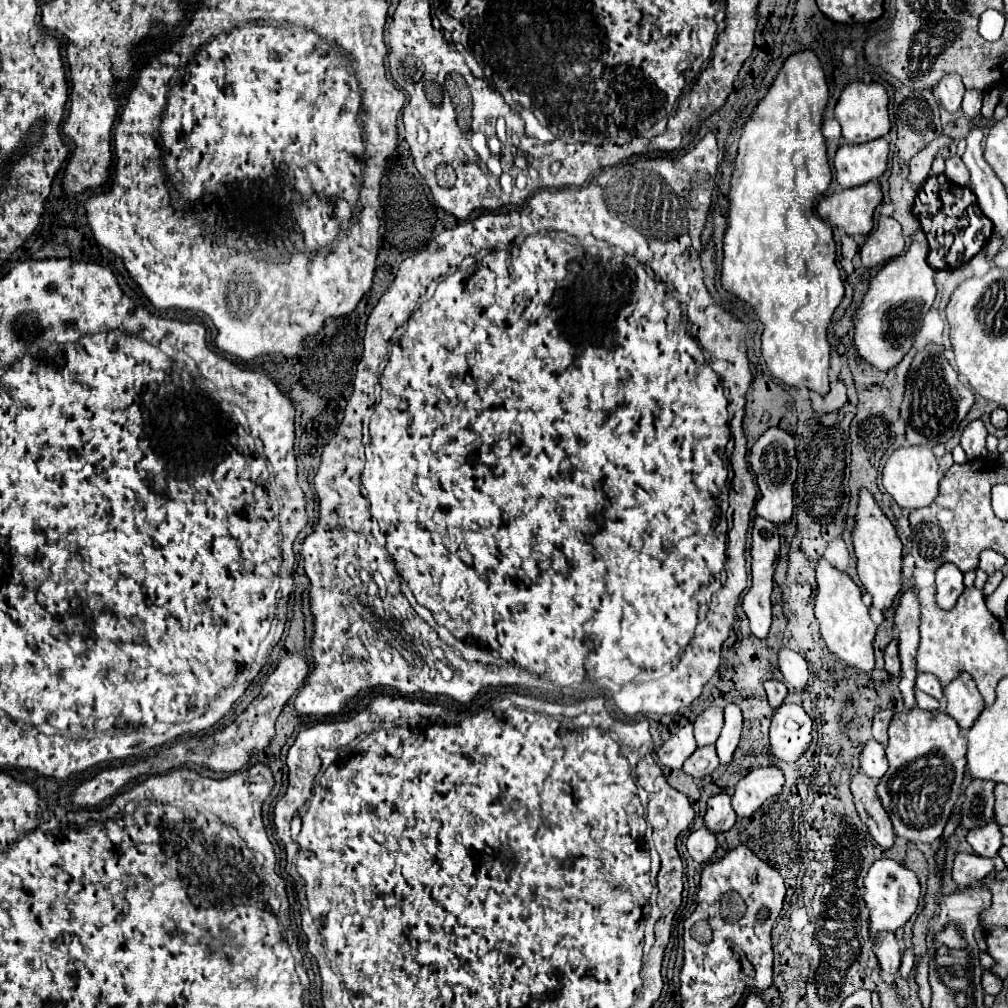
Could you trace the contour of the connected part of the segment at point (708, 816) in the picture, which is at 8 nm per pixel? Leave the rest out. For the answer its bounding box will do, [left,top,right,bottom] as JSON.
[704,794,736,832]

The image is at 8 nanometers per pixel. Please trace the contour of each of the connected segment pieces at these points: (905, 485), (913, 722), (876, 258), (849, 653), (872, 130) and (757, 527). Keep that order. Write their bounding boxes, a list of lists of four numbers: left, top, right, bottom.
[[882,444,940,510],[878,708,966,844],[860,216,904,268],[814,560,876,672],[834,82,890,144],[742,518,780,638]]

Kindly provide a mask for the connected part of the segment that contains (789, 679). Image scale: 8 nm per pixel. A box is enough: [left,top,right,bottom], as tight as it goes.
[778,648,810,692]

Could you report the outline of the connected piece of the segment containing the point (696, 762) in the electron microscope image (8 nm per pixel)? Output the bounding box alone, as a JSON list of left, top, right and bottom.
[682,746,718,778]

